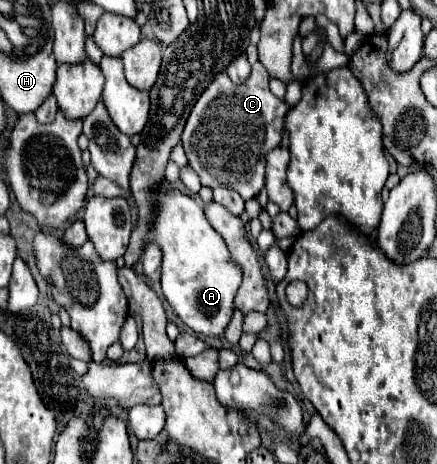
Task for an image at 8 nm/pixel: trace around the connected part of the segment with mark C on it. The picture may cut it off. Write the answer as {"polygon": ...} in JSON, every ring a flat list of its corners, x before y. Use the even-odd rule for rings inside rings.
{"polygon":[[256,62,252,66,252,74,244,84,232,84,226,72,220,72,204,90,204,94,196,100,184,132,182,132,182,146,188,156,188,164,194,168,194,172,200,176,202,186,216,188,226,186,236,190,244,200,254,198,264,188,264,172,266,172,266,154,268,150,274,150,282,142,284,134,284,114,288,114,290,106,282,100,278,100,270,88,268,88,270,74,266,68],[236,126,264,126,264,142,258,138,258,146,252,146,252,150,240,150,240,146,234,146,236,138],[210,148,226,148,232,152,232,162,222,162,222,154,210,154]]}

